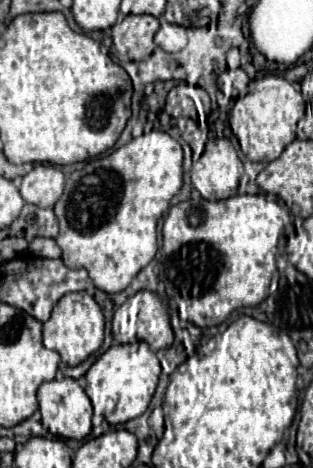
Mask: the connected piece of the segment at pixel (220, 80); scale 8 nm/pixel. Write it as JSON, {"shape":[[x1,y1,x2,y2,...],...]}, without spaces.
{"shape":[[227,69,217,77,217,86,228,98,235,100,248,94,250,79,241,69]]}

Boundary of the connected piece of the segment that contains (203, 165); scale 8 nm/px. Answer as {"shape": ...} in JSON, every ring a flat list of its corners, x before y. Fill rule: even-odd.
{"shape":[[212,138,206,142,206,150,192,166,192,186,206,200,224,200,238,190,244,166,226,138]]}

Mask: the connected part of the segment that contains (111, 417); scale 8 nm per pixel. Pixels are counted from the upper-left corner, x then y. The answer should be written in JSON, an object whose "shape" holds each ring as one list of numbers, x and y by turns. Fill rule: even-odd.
{"shape":[[145,342,110,346,86,372,86,394,92,400,94,414,104,416,112,426,142,416,156,390,160,370,156,354]]}

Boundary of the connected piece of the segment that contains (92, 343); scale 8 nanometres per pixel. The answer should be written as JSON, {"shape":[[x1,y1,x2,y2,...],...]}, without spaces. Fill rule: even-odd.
{"shape":[[70,292,60,298,60,302,54,306,52,316,48,322,44,322,44,346,50,350,56,350,68,366,78,366,84,362,90,354,94,354,104,342,104,314,88,292]]}

